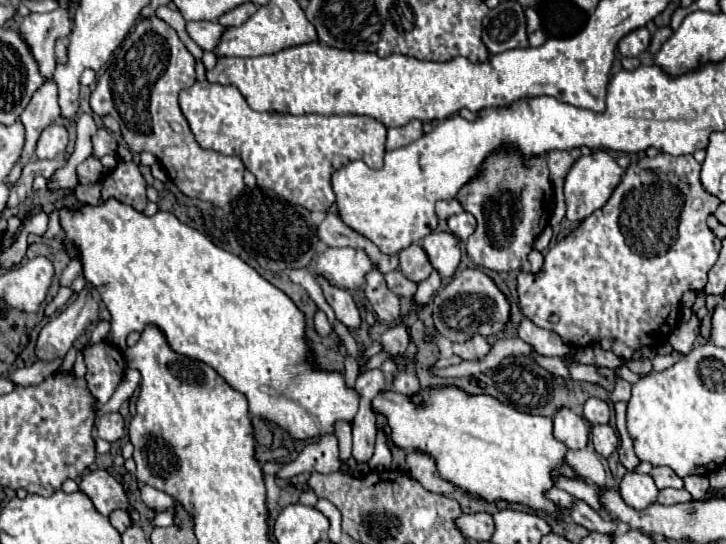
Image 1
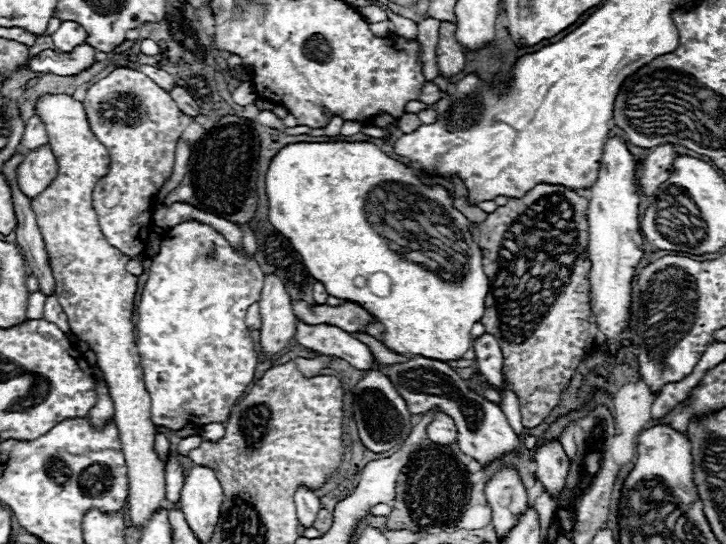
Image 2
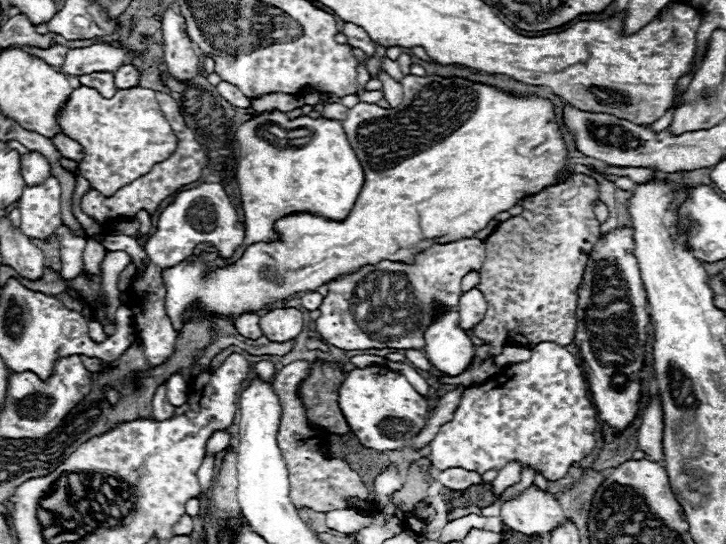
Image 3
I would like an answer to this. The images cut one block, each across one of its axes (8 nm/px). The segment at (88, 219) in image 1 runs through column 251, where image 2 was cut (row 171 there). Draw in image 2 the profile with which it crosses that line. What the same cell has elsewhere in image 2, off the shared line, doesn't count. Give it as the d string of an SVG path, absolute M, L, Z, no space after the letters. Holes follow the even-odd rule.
M336 140L336 142L296 142L296 144L288 144L284 146L270 162L268 166L268 172L266 172L266 196L268 196L268 220L272 222L272 226L284 236L290 240L290 244L296 248L296 252L302 256L304 260L304 266L306 270L326 286L326 292L330 296L336 296L340 300L354 300L356 304L362 304L362 308L366 308L372 316L378 318L378 322L384 324L386 332L382 336L382 342L398 352L398 354L410 354L410 356L424 356L424 358L434 358L434 360L442 360L442 362L450 362L450 360L460 360L468 350L470 350L470 328L474 322L478 322L484 314L484 298L486 298L486 292L490 288L490 282L488 282L488 276L484 274L484 268L482 268L482 254L480 254L480 248L478 244L474 242L472 234L468 232L468 218L462 216L458 210L452 208L452 196L442 188L442 186L424 186L416 176L414 172L404 166L402 162L398 160L392 160L388 158L376 144L370 144L370 142L344 142L344 140ZM388 234L396 234L396 236L412 236L412 238L418 238L418 240L432 240L432 244L444 244L444 268L442 270L430 270L426 268L424 264L414 264L410 260L404 260L404 256L398 256L398 252L394 252L390 246L388 246L388 240L386 236ZM376 272L384 272L392 278L392 292L390 296L386 298L380 298L380 296L374 296L368 288L368 278Z

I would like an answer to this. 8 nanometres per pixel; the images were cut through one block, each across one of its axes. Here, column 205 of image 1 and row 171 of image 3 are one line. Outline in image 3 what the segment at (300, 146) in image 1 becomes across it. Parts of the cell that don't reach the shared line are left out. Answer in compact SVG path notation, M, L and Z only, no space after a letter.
M80 86L70 94L70 100L66 100L66 104L58 112L56 120L64 134L68 134L78 144L82 144L86 156L80 162L80 172L90 182L90 186L94 190L98 190L102 196L112 196L122 186L148 174L156 162L162 162L164 158L168 158L176 148L176 136L158 108L154 90L148 90L148 88L118 90L112 98L104 98L94 88Z

